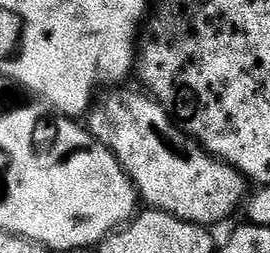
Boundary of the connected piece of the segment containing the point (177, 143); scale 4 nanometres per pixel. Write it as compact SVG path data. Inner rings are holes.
M113 86L108 90L102 91L100 95L96 97L93 101L92 108L89 109L87 113L87 127L89 132L96 138L97 141L104 148L111 148L113 150L113 157L117 159L121 164L121 169L124 170L129 176L129 181L133 184L133 187L137 189L137 195L142 201L145 200L150 209L166 212L172 216L178 216L180 220L186 220L192 224L199 224L202 226L214 226L213 224L221 224L233 211L240 209L242 207L243 201L246 199L247 191L245 192L245 187L247 187L247 181L236 168L233 168L230 164L224 164L221 160L218 160L209 155L196 140L185 135L176 124L173 123L172 116L153 99L152 96L146 94L144 91L138 90L138 92L128 92L125 86Z

